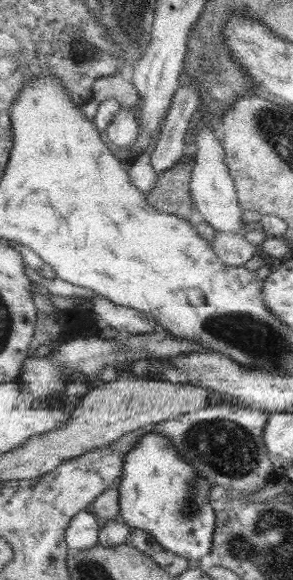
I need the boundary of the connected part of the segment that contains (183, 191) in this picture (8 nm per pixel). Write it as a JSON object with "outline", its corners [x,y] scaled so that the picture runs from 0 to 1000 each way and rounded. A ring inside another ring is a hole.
{"outline":[[[662,247],[628,274],[573,295],[543,298],[539,316],[502,331],[509,348],[560,367],[638,376],[655,371],[652,305],[666,286]]]}

